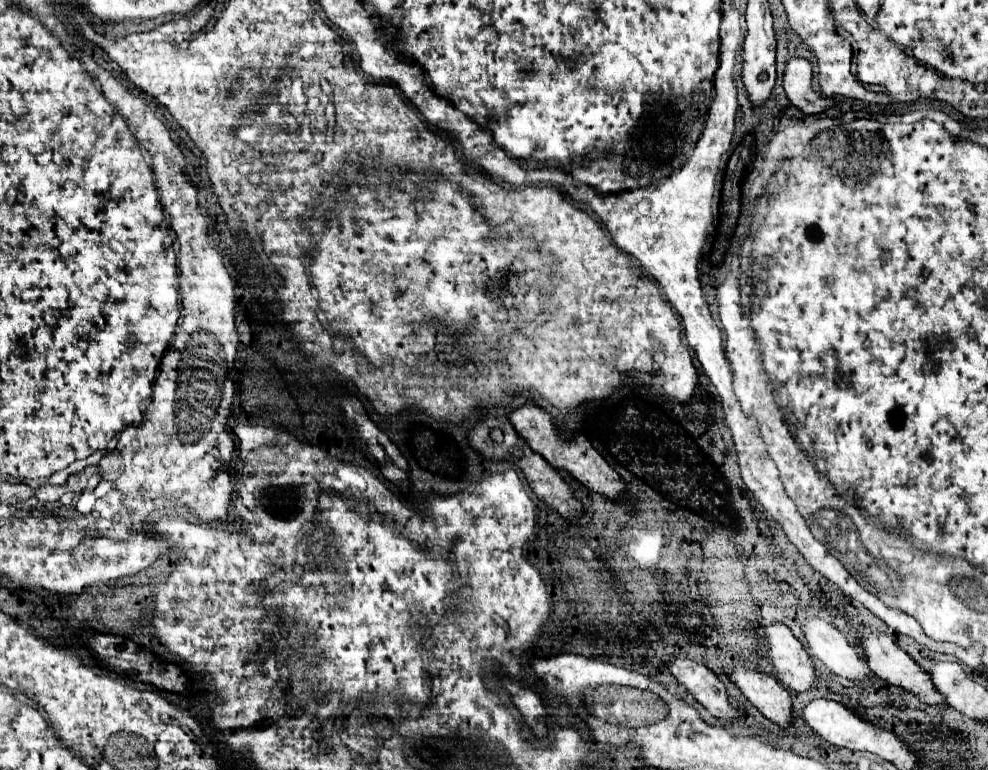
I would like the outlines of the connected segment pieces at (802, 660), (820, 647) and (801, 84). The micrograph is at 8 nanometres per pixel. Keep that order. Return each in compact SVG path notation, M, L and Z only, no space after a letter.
M773 624L765 628L763 640L777 670L777 680L795 692L811 690L817 674L807 650L793 632L783 624Z
M813 618L805 624L803 630L811 654L819 658L831 674L863 684L871 684L875 680L875 674L871 672L867 662L855 652L855 648L835 626L827 624L821 618Z
M793 58L787 64L783 78L785 94L791 100L791 104L807 116L821 114L833 106L831 98L823 98L811 88L811 80L813 80L811 64L805 58Z

